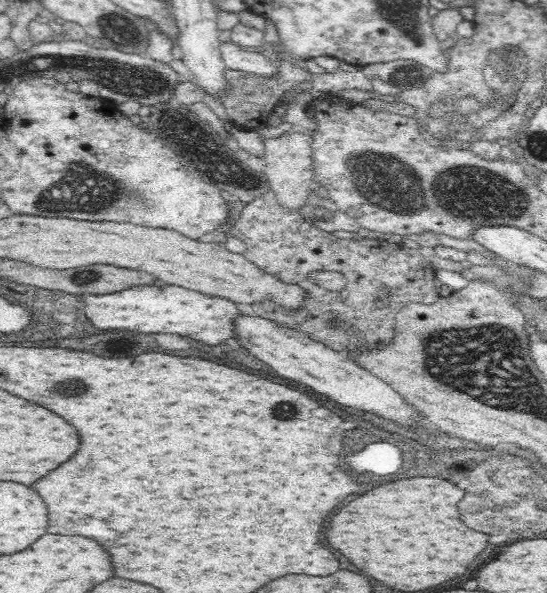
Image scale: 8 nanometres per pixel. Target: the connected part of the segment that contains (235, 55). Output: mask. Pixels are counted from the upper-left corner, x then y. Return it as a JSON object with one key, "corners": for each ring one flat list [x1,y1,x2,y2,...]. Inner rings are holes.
{"corners":[[220,42,218,53,227,69,247,71,266,79,280,74,276,58,269,54,245,51,231,42]]}

